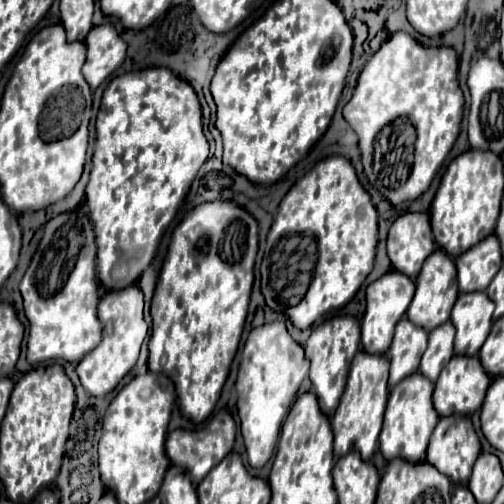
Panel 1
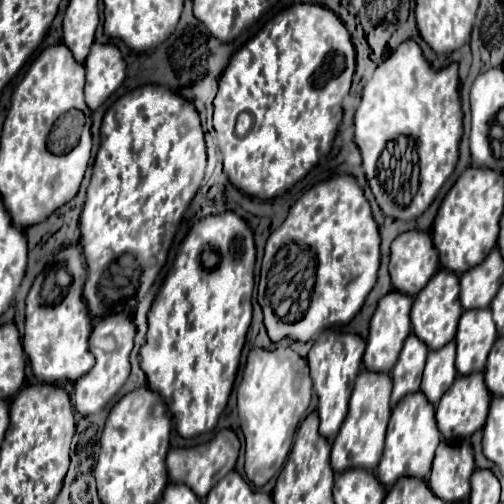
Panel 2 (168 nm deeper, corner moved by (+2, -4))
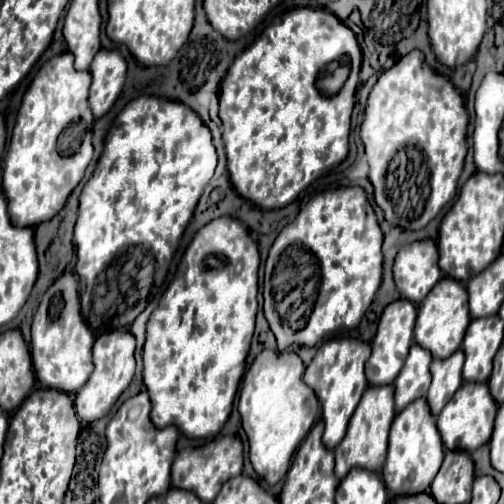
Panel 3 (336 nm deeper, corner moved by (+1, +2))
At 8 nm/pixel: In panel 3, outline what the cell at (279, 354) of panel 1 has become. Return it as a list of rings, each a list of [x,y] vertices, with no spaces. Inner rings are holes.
[[[264,350],[254,360],[254,364],[250,366],[250,370],[246,372],[244,382],[242,382],[238,412],[242,416],[242,426],[244,426],[244,432],[248,434],[248,442],[250,442],[250,462],[252,462],[256,474],[260,478],[264,478],[270,486],[274,486],[276,482],[280,482],[286,476],[294,452],[298,450],[300,442],[306,438],[308,430],[312,428],[312,424],[316,422],[316,416],[318,416],[318,398],[316,398],[314,390],[302,382],[302,374],[304,374],[304,364],[298,354],[294,354],[294,352],[276,354],[276,352]]]

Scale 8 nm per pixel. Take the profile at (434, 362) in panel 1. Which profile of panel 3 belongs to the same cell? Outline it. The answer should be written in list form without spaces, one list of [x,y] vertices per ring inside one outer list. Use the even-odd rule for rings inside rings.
[[[458,350],[446,360],[432,360],[432,384],[426,396],[430,414],[436,416],[448,404],[448,398],[460,388],[462,382],[462,366],[464,366],[464,352]]]

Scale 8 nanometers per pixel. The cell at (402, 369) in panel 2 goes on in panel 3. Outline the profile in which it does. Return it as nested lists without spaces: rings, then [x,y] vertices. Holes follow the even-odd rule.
[[[414,344],[402,372],[398,374],[394,382],[396,412],[404,410],[410,402],[426,396],[430,380],[432,380],[430,362],[432,362],[432,354],[428,354],[424,348]]]

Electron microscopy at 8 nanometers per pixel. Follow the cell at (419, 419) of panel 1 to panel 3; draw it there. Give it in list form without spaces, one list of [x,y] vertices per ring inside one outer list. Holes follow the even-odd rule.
[[[424,398],[406,406],[392,424],[390,430],[390,446],[388,458],[382,468],[382,478],[388,486],[390,496],[408,496],[426,492],[432,484],[432,478],[438,474],[440,464],[444,460],[444,444],[440,432],[436,430],[436,418],[430,414]]]

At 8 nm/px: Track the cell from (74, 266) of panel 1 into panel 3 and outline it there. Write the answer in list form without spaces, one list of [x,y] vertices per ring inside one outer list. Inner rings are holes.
[[[66,270],[42,296],[40,308],[32,322],[32,364],[42,388],[54,388],[66,394],[80,390],[94,370],[92,344],[94,336],[80,314],[78,280],[70,270]]]

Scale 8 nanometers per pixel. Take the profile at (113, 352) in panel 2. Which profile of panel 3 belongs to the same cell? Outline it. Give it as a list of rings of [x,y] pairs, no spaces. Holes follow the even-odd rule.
[[[114,330],[114,332],[98,336],[98,340],[94,342],[94,372],[90,380],[76,392],[76,400],[74,400],[76,414],[82,422],[92,424],[104,418],[116,404],[118,396],[130,386],[134,378],[134,370],[136,370],[134,350],[136,350],[136,340],[126,330]]]

